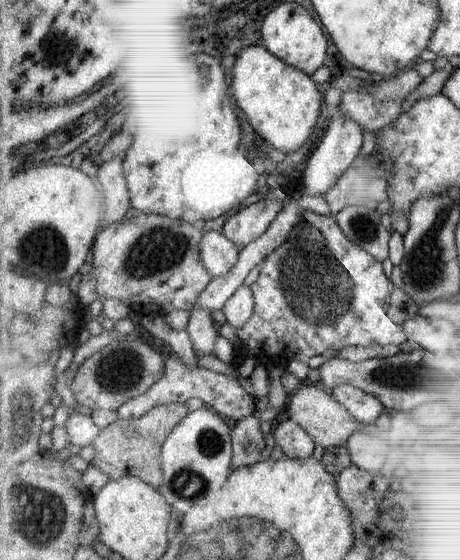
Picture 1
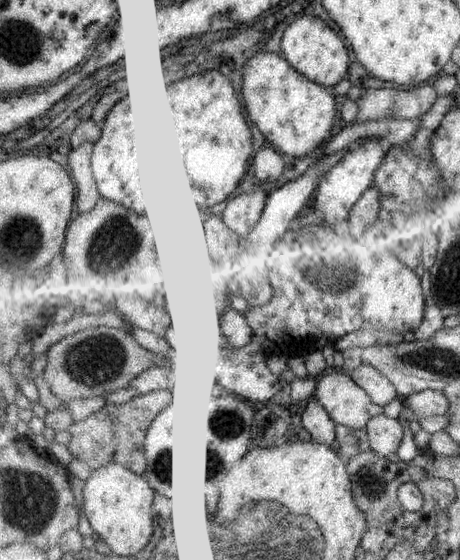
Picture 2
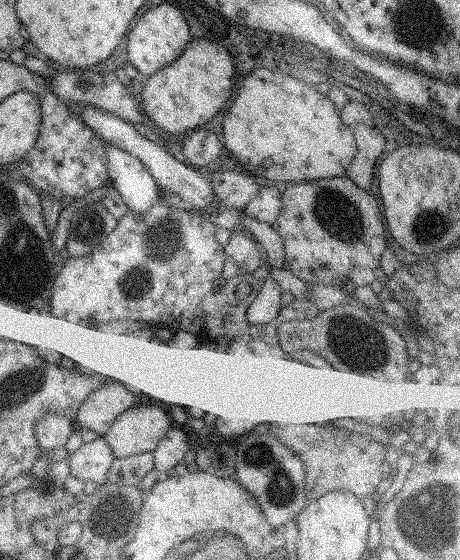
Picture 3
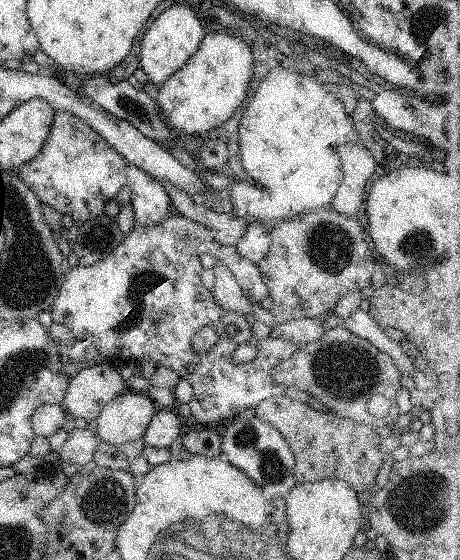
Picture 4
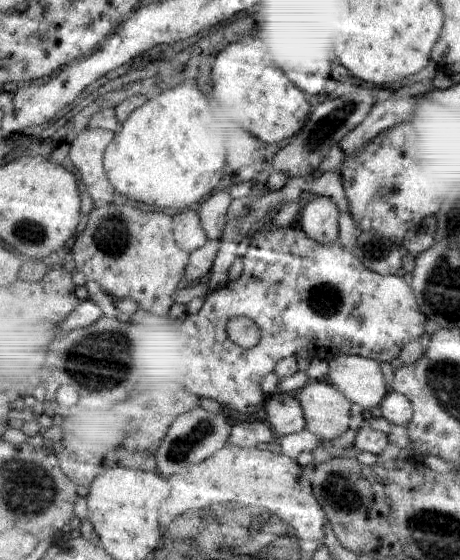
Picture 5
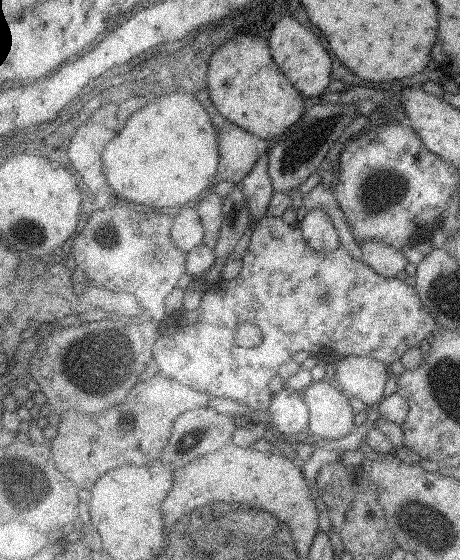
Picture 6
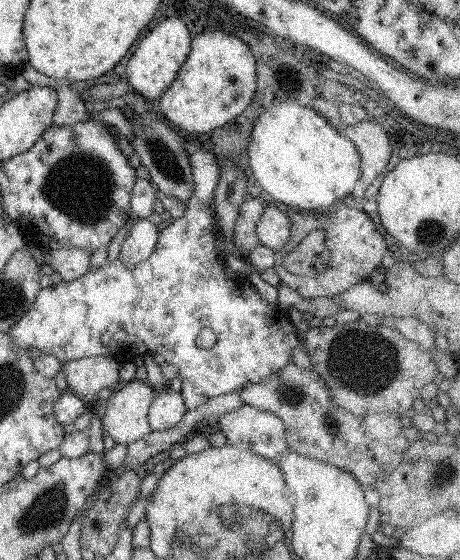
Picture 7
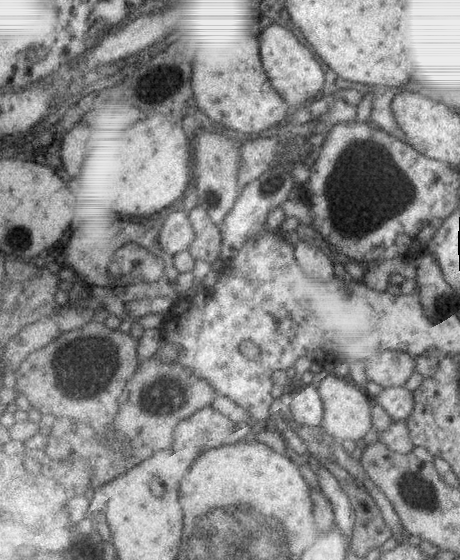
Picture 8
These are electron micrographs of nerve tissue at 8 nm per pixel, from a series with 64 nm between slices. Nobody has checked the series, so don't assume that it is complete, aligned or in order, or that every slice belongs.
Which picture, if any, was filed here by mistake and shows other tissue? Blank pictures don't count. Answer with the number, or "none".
none

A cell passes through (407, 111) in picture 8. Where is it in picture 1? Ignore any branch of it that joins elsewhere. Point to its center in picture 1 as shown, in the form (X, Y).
(436, 145)

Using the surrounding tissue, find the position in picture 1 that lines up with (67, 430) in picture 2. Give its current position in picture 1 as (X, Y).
(85, 443)

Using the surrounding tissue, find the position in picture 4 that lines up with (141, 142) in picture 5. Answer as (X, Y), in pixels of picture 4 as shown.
(330, 132)

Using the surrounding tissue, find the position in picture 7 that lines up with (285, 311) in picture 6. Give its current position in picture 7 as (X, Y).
(174, 311)

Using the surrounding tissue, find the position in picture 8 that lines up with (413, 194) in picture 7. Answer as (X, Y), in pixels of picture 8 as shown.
(36, 200)

